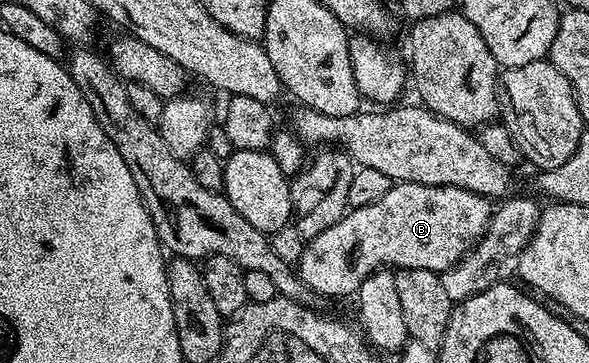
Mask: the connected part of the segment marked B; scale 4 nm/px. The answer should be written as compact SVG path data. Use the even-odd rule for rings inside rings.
M395 183L382 200L349 209L336 224L307 239L298 261L300 279L315 295L344 298L355 295L362 280L375 270L449 270L484 238L493 211L493 203L485 195L466 188Z

